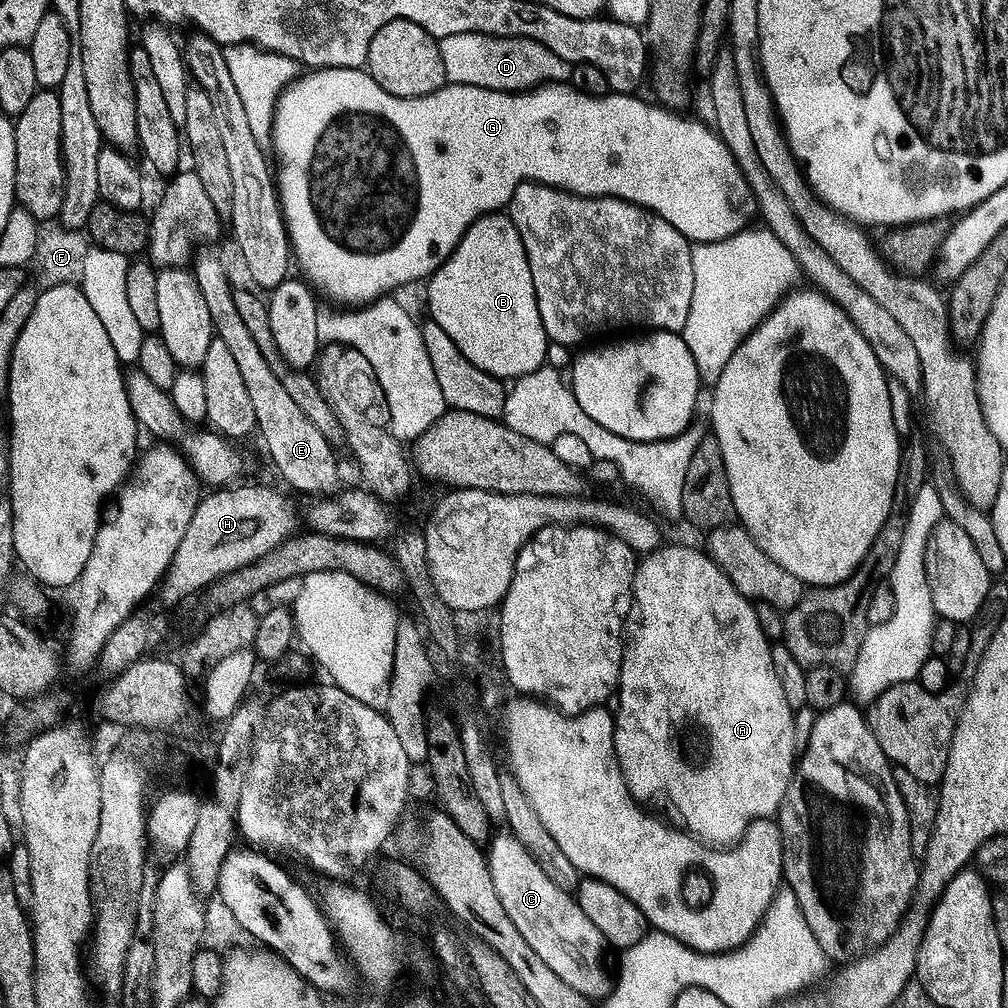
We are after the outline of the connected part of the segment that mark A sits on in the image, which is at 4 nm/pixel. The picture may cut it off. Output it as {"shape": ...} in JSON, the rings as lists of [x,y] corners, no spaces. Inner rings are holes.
{"shape":[[[667,544],[641,555],[636,566],[632,583],[632,608],[628,611],[626,621],[620,687],[618,699],[615,701],[616,708],[614,707],[616,721],[614,750],[626,786],[637,804],[641,806],[657,804],[660,808],[668,807],[681,820],[679,823],[697,840],[709,846],[731,846],[744,835],[744,831],[755,820],[766,820],[779,813],[780,804],[784,801],[788,784],[792,781],[792,774],[798,763],[794,710],[790,702],[786,702],[786,693],[782,690],[782,682],[778,682],[778,674],[774,674],[772,644],[758,626],[758,614],[753,601],[746,599],[736,589],[734,582],[726,578],[724,571],[709,558],[707,552],[699,547],[696,549],[687,548],[684,544]]]}

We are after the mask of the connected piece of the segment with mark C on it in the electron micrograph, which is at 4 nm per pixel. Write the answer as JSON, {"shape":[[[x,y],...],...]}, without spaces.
{"shape":[[[500,864],[498,899],[518,934],[522,935],[534,954],[537,954],[538,958],[541,958],[542,962],[562,979],[562,982],[568,983],[569,987],[573,987],[578,994],[582,994],[593,1002],[603,1001],[604,997],[612,991],[614,976],[606,970],[604,956],[608,951],[608,945],[602,938],[602,934],[595,929],[594,922],[583,913],[575,897],[567,889],[554,886],[554,882],[546,877],[538,864]]]}

